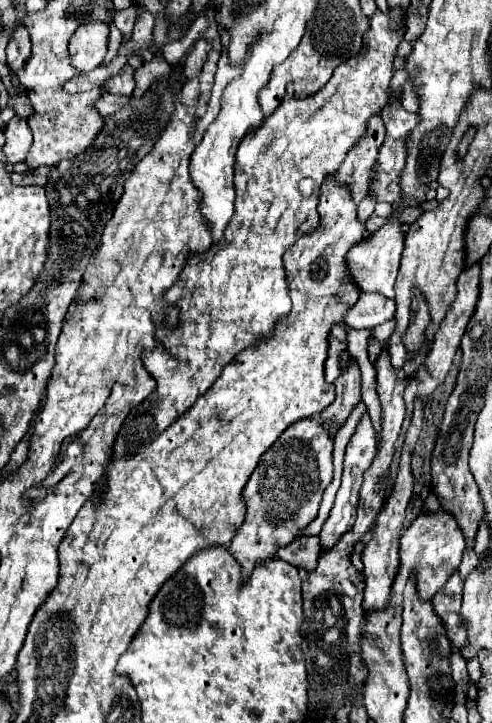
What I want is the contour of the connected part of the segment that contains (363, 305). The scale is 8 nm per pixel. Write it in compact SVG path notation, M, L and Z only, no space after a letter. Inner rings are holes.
M362 293L358 301L344 313L344 323L354 329L374 329L394 317L396 305L392 299L378 293Z

